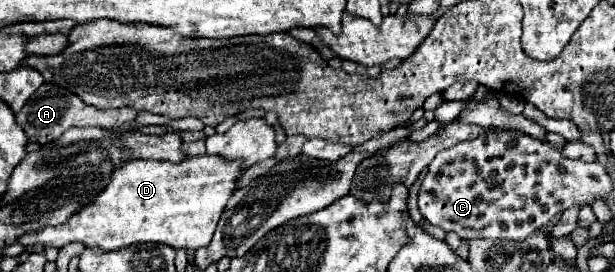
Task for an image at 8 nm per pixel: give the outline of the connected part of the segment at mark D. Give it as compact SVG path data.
M208 154L186 156L178 164L130 160L122 168L114 170L108 186L64 224L24 234L16 242L22 246L40 244L54 248L62 248L68 242L82 242L86 248L100 248L104 252L140 242L160 242L172 248L196 250L210 244L218 218L234 192L234 180L238 176L238 162L226 162Z

